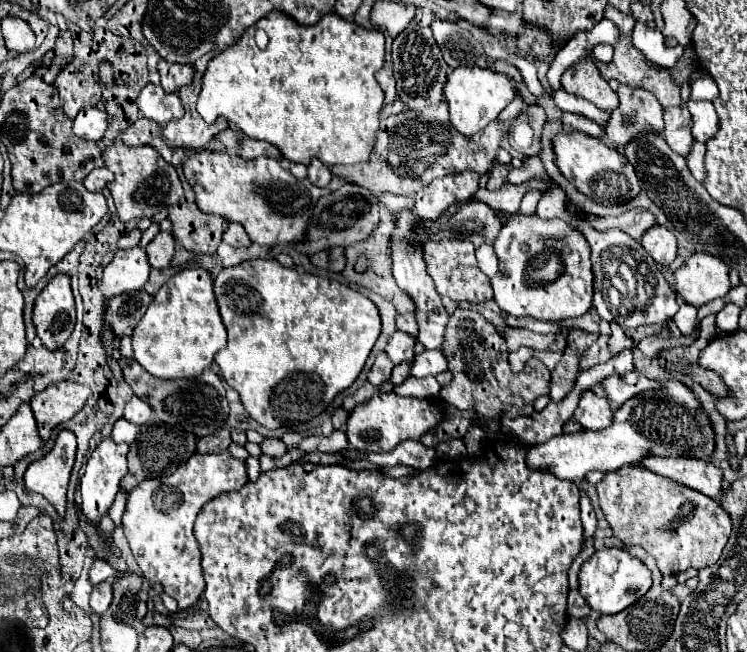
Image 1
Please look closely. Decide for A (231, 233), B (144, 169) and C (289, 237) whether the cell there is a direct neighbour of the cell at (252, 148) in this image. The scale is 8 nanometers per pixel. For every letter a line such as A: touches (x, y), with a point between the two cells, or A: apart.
A: apart
B: apart
C: touches (259, 156)

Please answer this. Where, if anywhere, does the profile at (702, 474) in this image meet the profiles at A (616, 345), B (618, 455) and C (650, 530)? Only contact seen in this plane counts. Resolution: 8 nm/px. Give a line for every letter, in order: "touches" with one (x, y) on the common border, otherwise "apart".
A: apart
B: touches (675, 456)
C: touches (676, 482)

